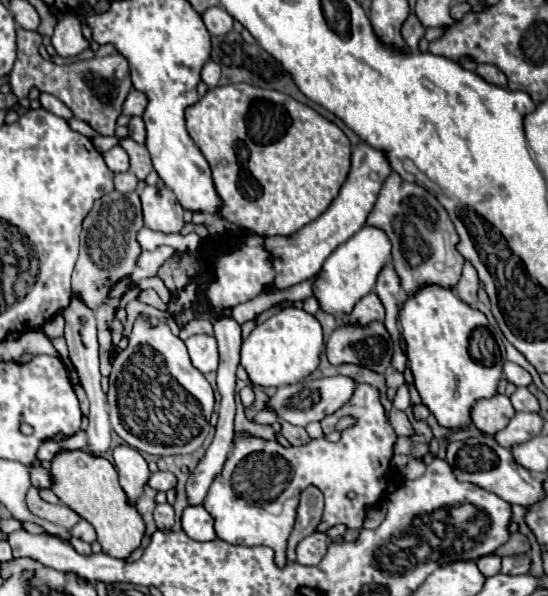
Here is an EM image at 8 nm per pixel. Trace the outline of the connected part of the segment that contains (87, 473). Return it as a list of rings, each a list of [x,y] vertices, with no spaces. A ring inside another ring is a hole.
[[[70,451],[58,453],[58,457],[54,457],[52,461],[50,471],[54,477],[54,493],[64,505],[68,505],[82,519],[94,525],[102,553],[116,559],[126,559],[140,547],[146,531],[144,519],[128,501],[124,489],[118,483],[118,473],[110,461],[106,461],[104,457],[90,457],[86,451]]]

